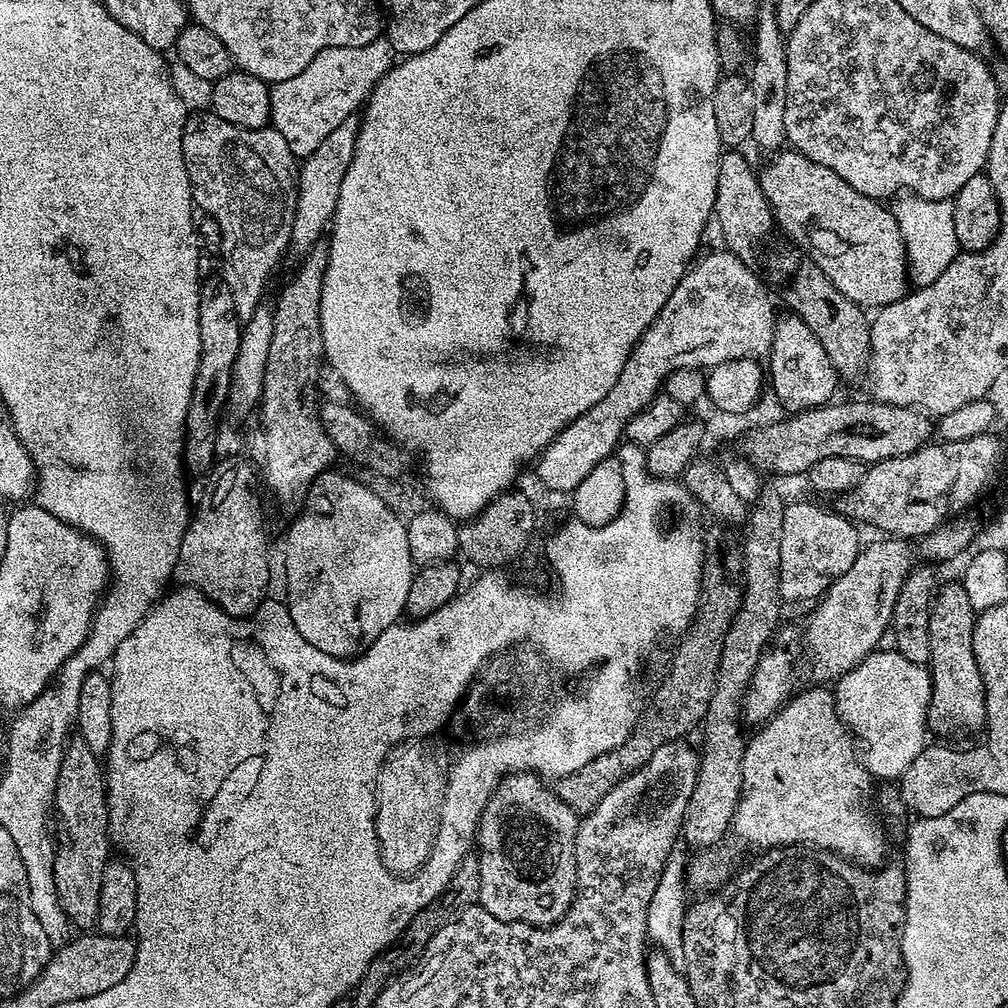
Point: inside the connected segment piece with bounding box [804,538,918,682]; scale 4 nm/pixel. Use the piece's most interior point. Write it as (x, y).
(853, 615)

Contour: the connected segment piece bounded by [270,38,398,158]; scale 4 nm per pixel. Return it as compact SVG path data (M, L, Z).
M386 38L366 46L334 46L322 50L302 74L271 85L271 127L286 138L286 146L290 146L297 158L307 158L346 118L357 115L365 107L374 86L390 71L397 56Z

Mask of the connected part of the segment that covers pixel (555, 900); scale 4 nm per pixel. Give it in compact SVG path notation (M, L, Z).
M518 772L509 774L500 781L496 793L488 800L486 810L480 819L480 828L476 832L475 847L480 857L480 899L479 907L484 908L494 918L502 922L518 922L519 924L532 924L535 928L546 928L550 924L557 924L566 914L566 910L576 897L576 831L580 825L577 812L564 801L563 795L551 792L549 785L534 772Z

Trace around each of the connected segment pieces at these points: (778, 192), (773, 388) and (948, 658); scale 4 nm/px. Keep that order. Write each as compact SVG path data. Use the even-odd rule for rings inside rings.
M781 150L771 157L768 168L760 168L758 175L762 194L772 207L775 223L789 236L791 243L802 246L808 257L816 263L834 282L834 286L850 302L865 310L879 310L885 304L898 302L910 288L908 275L908 255L904 249L904 239L900 233L900 221L897 213L892 212L881 201L866 194L858 194L854 186L842 182L834 170L818 166L810 158L795 150Z
M787 315L776 317L772 351L766 357L766 372L770 377L770 392L777 396L783 411L795 414L829 403L835 397L832 395L836 392L838 377L822 342L814 338L814 330L810 330L800 316Z
M963 583L939 585L930 610L930 654L927 667L932 673L932 697L928 707L928 727L940 736L968 736L985 727L988 707L984 701L984 683L974 658L974 626L978 613L970 604Z

